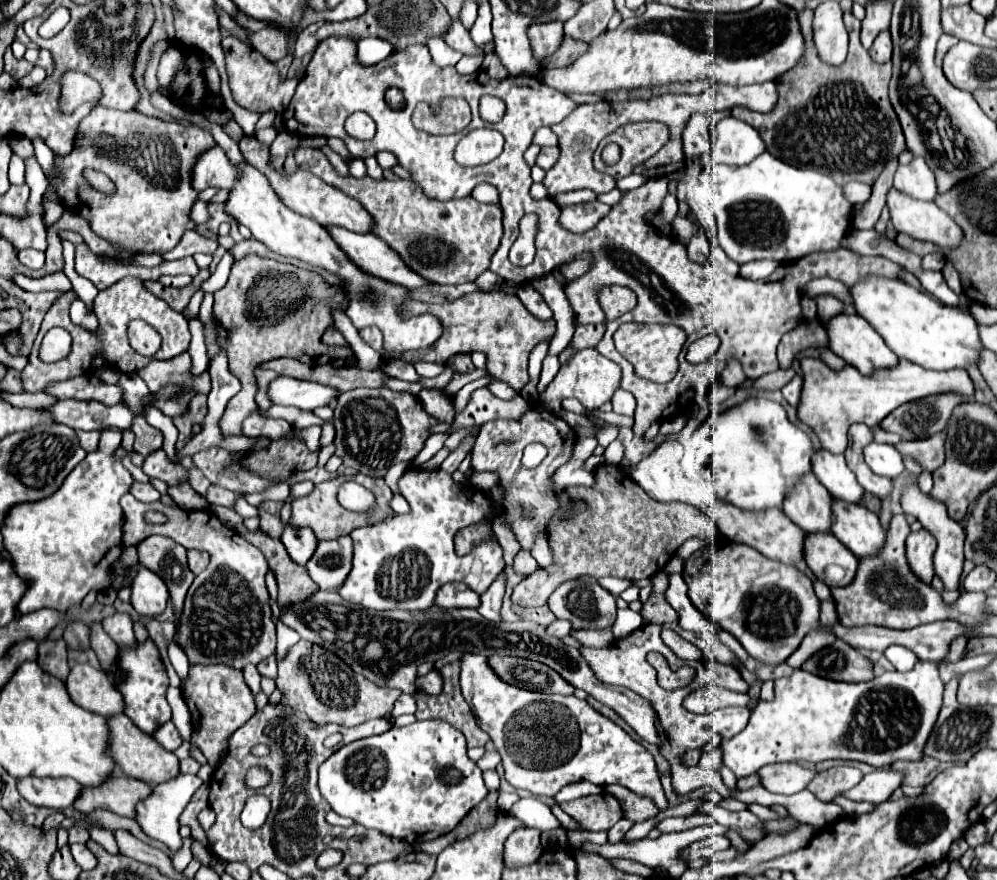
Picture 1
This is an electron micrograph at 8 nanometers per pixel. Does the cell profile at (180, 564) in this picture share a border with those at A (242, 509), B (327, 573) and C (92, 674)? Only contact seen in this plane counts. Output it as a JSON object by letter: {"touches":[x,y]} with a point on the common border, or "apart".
{"A":"apart","B":"apart","C":"apart"}

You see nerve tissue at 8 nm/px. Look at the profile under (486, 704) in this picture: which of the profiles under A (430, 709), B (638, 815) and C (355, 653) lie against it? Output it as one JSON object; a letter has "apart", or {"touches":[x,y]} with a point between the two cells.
{"A":{"touches":[469,705]},"B":{"touches":[634,793]},"C":{"touches":[475,654]}}

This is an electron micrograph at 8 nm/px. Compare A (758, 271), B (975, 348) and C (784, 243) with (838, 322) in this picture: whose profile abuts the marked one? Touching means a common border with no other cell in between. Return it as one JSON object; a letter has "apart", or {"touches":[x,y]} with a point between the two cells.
{"A":"apart","B":{"touches":[879,334]},"C":"apart"}

